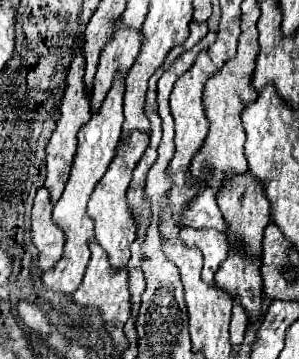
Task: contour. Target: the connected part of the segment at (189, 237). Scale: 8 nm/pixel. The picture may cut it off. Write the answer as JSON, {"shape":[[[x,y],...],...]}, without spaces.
{"shape":[[[182,227],[178,237],[186,247],[198,247],[202,251],[202,255],[204,255],[202,281],[210,283],[210,279],[214,277],[214,271],[218,271],[222,261],[228,257],[226,235],[220,231],[210,231],[210,229]]]}

